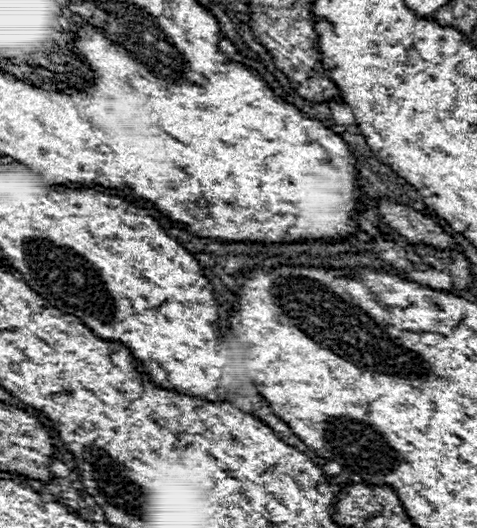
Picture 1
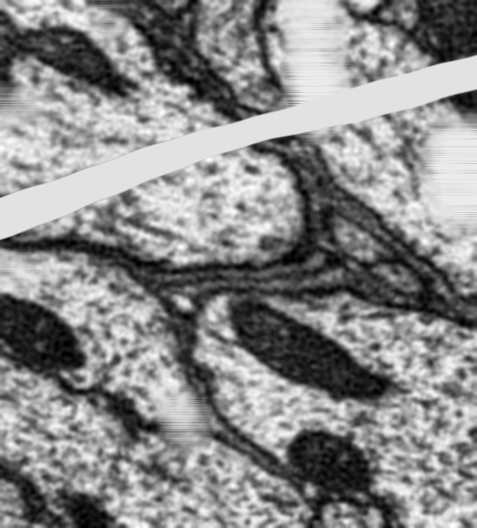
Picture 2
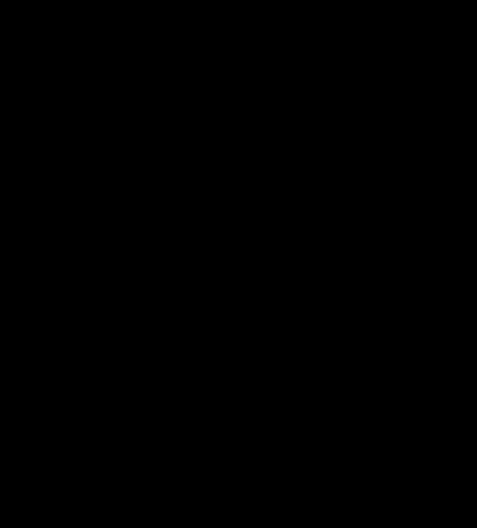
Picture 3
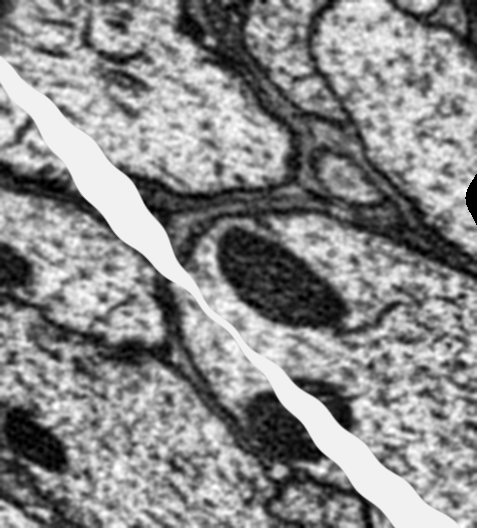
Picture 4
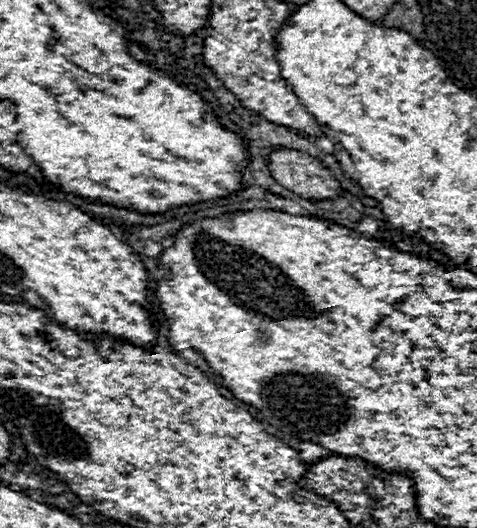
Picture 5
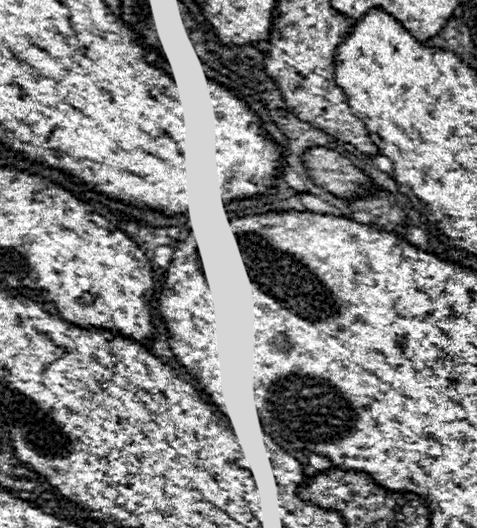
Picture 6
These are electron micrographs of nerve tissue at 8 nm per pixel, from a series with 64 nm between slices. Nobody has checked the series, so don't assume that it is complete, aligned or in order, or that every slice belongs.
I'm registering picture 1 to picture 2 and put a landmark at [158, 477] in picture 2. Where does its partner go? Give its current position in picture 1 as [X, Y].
[173, 428]

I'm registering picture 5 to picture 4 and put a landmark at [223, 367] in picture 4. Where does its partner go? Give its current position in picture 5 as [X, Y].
[240, 364]

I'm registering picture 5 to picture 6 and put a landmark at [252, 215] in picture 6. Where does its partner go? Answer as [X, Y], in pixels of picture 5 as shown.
[206, 211]

